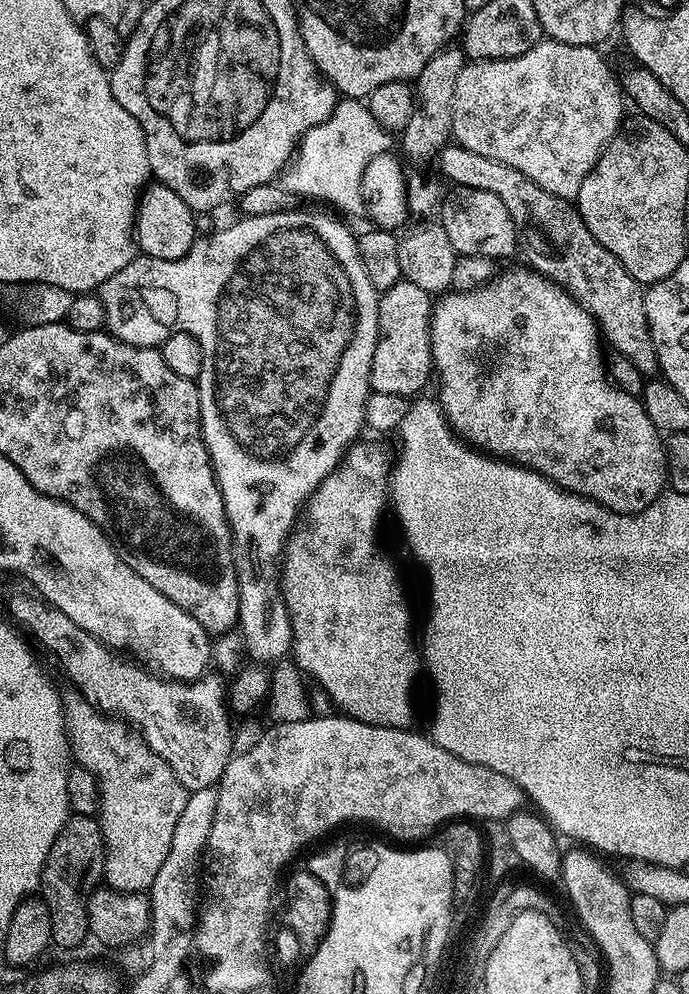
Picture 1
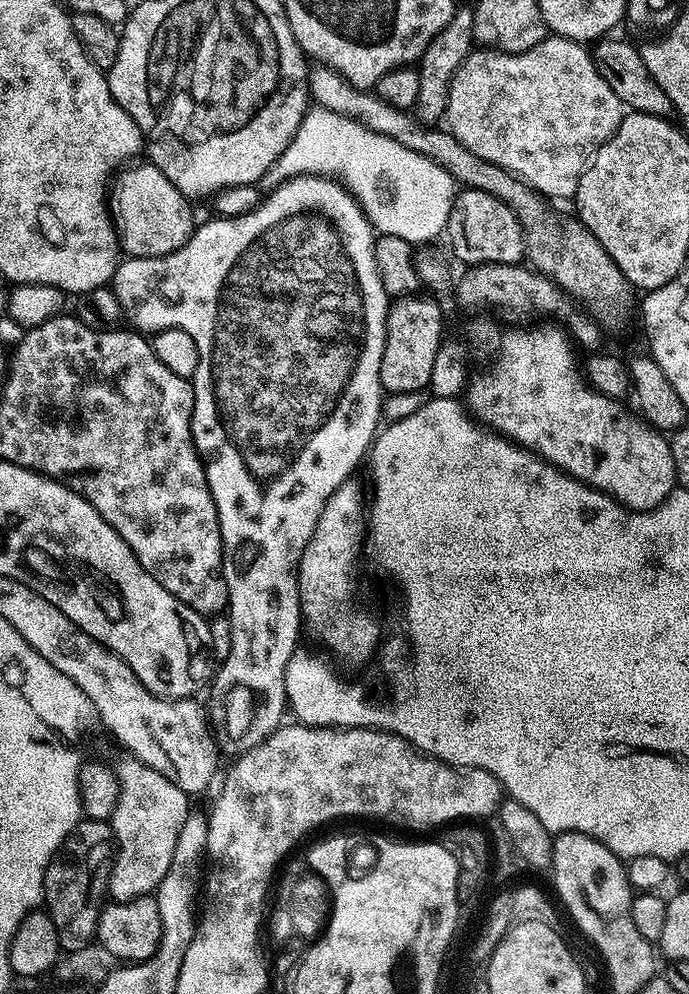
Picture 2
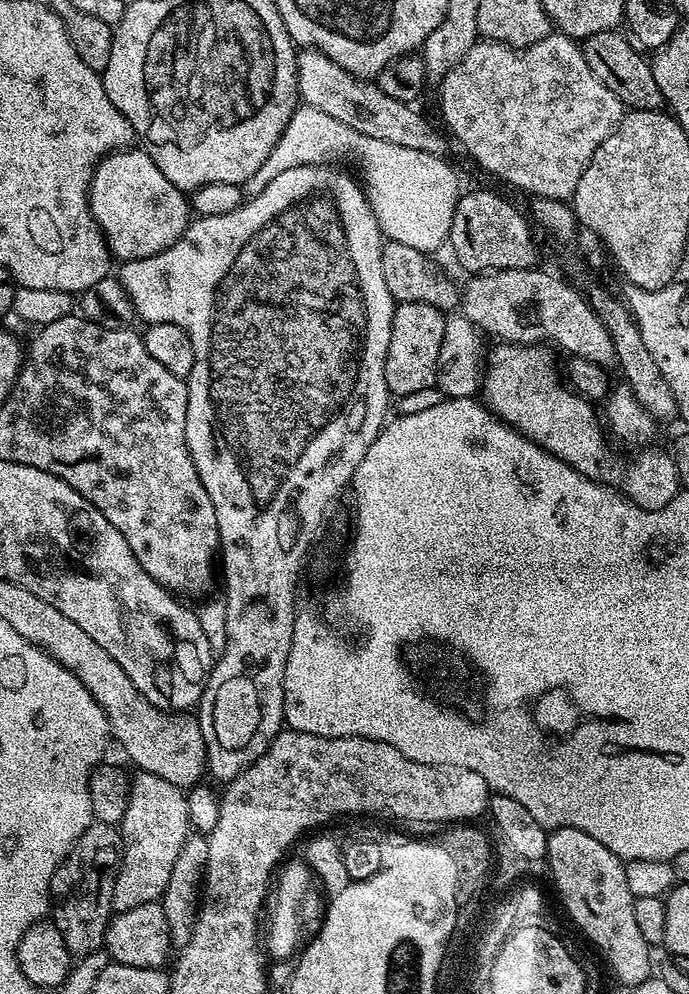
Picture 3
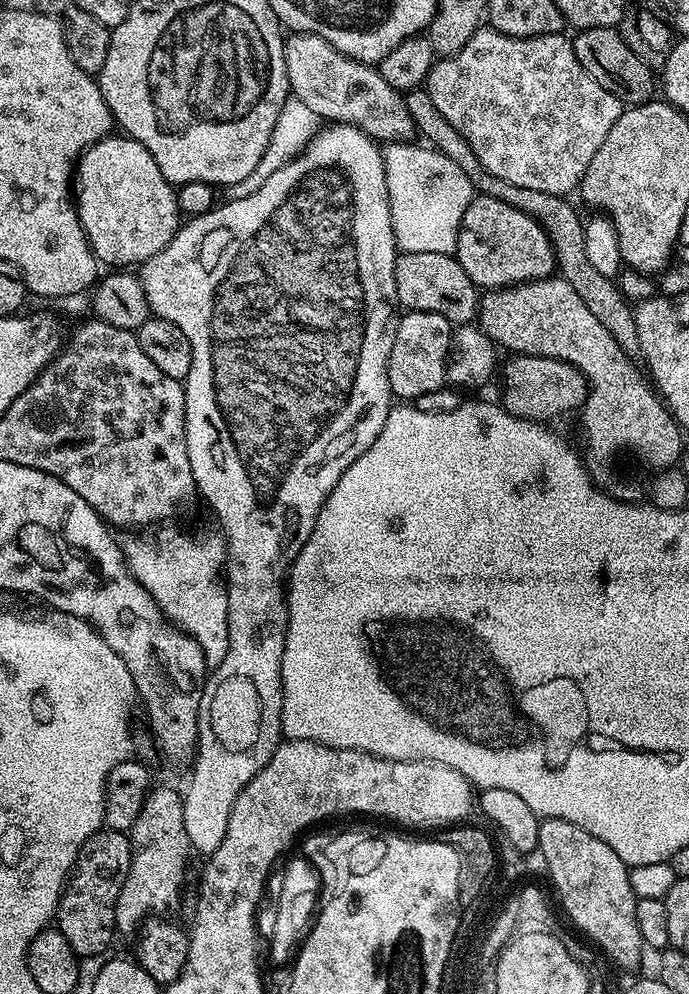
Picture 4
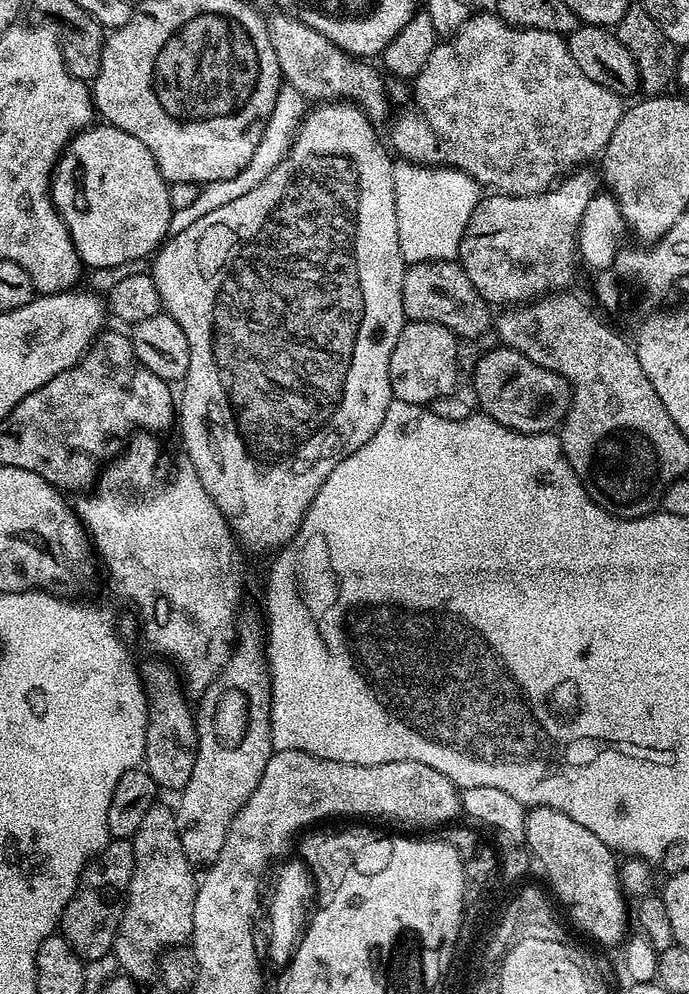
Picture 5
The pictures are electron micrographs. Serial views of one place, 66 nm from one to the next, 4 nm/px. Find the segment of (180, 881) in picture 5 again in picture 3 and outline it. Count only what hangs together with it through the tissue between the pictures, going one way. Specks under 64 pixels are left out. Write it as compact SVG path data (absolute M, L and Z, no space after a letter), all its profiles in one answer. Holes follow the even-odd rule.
M137 771L135 775L130 780L126 814L118 825L122 855L112 895L112 906L116 912L161 899L173 873L174 862L190 835L185 789L166 782L166 778L158 778L158 774Z

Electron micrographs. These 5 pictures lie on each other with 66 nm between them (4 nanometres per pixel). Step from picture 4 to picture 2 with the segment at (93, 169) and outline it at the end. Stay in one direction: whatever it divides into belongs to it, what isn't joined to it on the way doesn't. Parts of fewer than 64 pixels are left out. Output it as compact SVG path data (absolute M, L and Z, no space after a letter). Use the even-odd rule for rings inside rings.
M150 162L143 163L137 163L132 166L137 168L129 167L115 177L110 192L110 200L114 205L114 223L120 247L129 257L165 256L178 250L192 236L193 205L188 197L180 193L178 186L174 186L174 182L162 174L162 170Z

